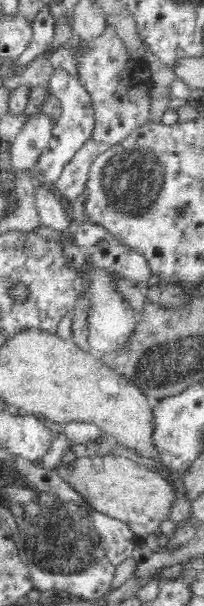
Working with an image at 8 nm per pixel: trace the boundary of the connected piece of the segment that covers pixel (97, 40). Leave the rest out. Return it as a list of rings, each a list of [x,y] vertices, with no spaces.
[[[110,27],[93,38],[81,38],[76,32],[66,40],[65,49],[76,60],[77,80],[91,97],[91,111],[94,116],[94,129],[75,155],[64,165],[56,189],[70,206],[84,189],[88,170],[94,157],[104,153],[108,147],[122,141],[131,131],[148,121],[152,109],[152,78],[148,63],[132,55],[126,41]]]

